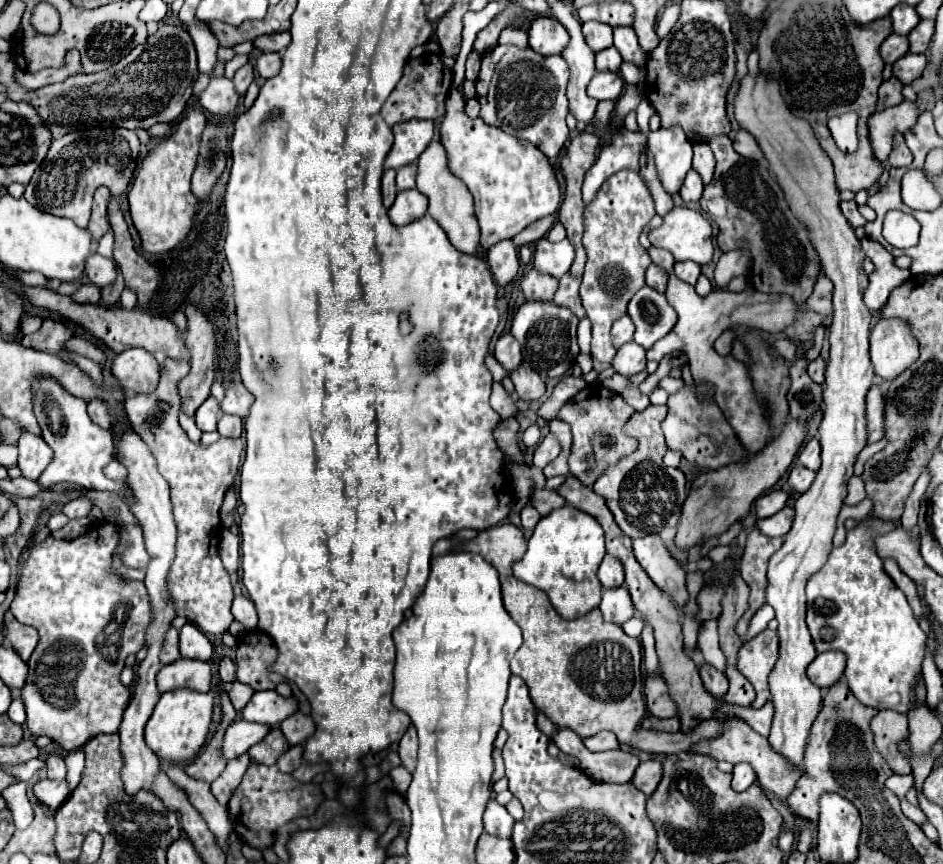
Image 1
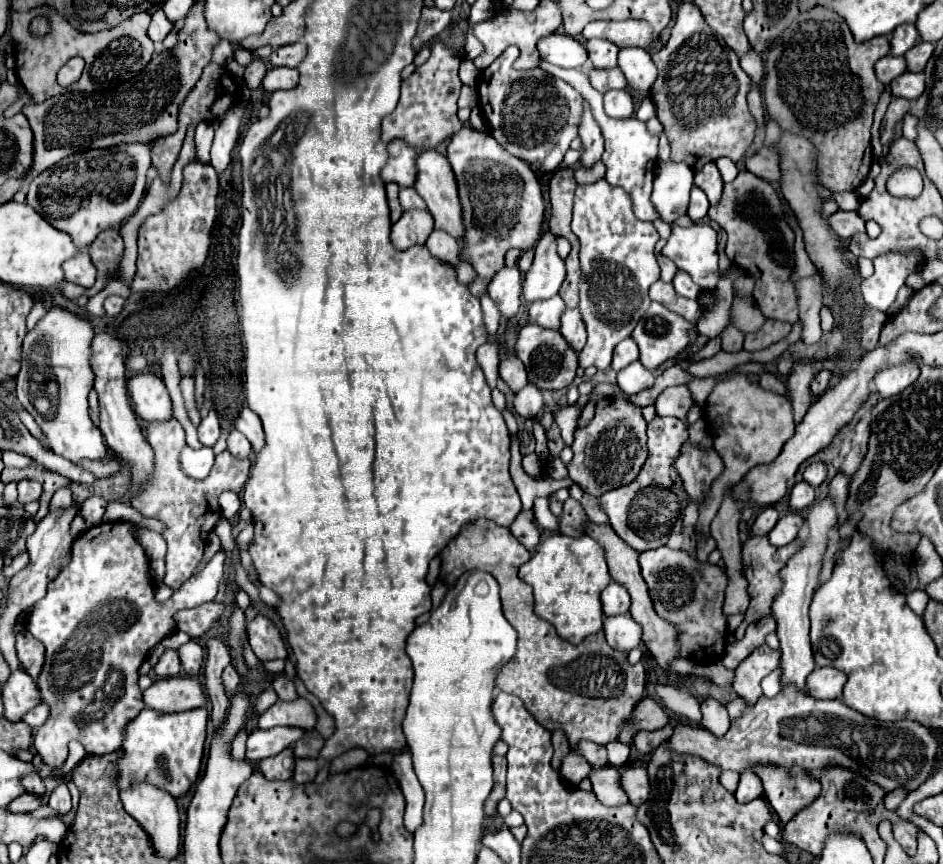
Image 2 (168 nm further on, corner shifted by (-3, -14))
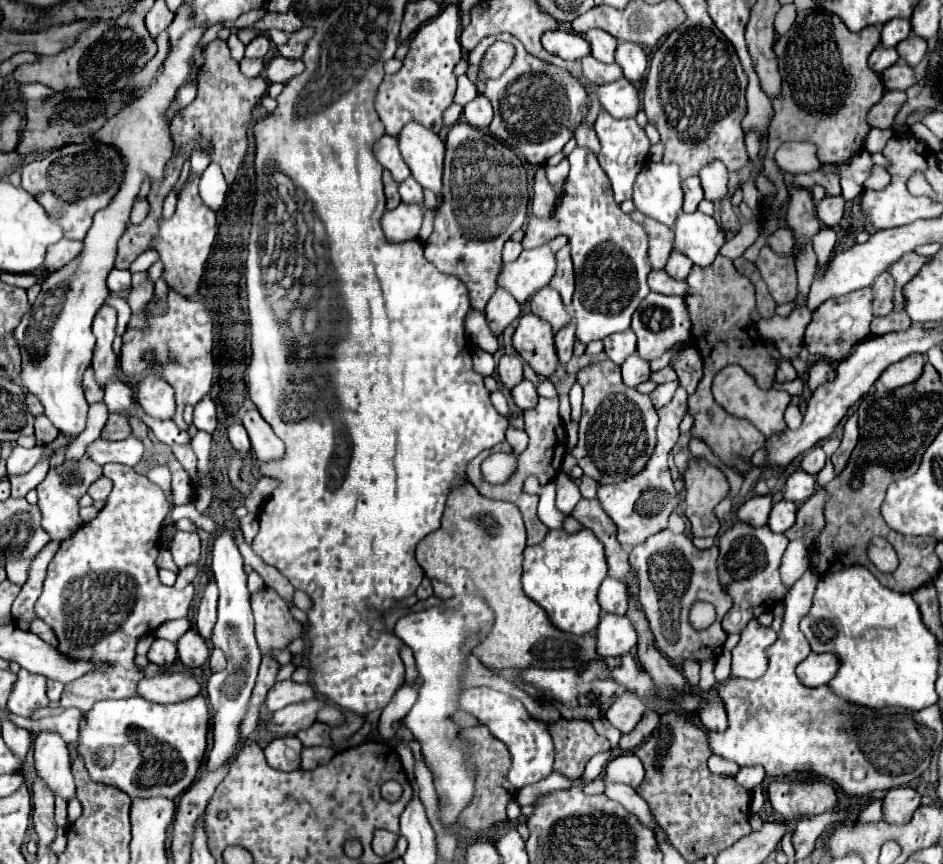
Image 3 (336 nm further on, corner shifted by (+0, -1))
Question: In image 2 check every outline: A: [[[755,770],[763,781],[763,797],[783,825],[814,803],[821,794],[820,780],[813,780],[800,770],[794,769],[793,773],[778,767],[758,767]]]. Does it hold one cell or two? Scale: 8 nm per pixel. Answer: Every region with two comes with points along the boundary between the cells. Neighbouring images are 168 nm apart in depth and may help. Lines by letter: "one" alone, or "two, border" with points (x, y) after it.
A: one

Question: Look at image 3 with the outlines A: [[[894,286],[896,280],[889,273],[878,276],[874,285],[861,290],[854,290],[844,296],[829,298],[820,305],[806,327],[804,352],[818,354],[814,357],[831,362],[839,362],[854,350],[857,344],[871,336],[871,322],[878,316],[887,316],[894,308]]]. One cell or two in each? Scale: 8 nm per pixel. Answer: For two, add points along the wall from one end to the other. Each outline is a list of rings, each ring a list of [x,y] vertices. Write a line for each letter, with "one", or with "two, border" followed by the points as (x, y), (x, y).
A: two, border (871, 287), (873, 296), (872, 310), (875, 316)

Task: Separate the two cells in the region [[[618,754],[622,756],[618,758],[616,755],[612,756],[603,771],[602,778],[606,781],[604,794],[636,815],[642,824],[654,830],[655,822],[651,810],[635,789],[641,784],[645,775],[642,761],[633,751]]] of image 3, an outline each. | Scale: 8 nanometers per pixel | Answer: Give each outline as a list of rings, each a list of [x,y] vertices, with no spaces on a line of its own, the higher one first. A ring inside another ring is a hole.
[[[633,751],[618,754],[622,756],[618,756],[618,758],[616,755],[612,756],[603,771],[602,778],[608,782],[627,784],[631,788],[637,788],[645,775],[642,761]]]
[[[605,781],[606,789],[604,790],[604,794],[608,798],[624,806],[628,812],[636,815],[640,822],[648,826],[648,828],[655,829],[655,822],[651,816],[651,810],[647,802],[636,793],[636,789],[627,786],[627,784]]]

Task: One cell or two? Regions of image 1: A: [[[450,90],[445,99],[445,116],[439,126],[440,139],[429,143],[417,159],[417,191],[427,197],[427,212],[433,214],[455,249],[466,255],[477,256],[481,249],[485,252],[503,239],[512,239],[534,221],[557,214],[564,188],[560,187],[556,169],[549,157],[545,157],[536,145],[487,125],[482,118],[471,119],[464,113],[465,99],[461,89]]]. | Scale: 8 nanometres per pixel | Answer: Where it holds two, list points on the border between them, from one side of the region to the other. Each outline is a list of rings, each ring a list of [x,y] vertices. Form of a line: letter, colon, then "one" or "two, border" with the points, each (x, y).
A: two, border (439, 140), (444, 150), (447, 168), (463, 182), (471, 194), (480, 231), (481, 248)

